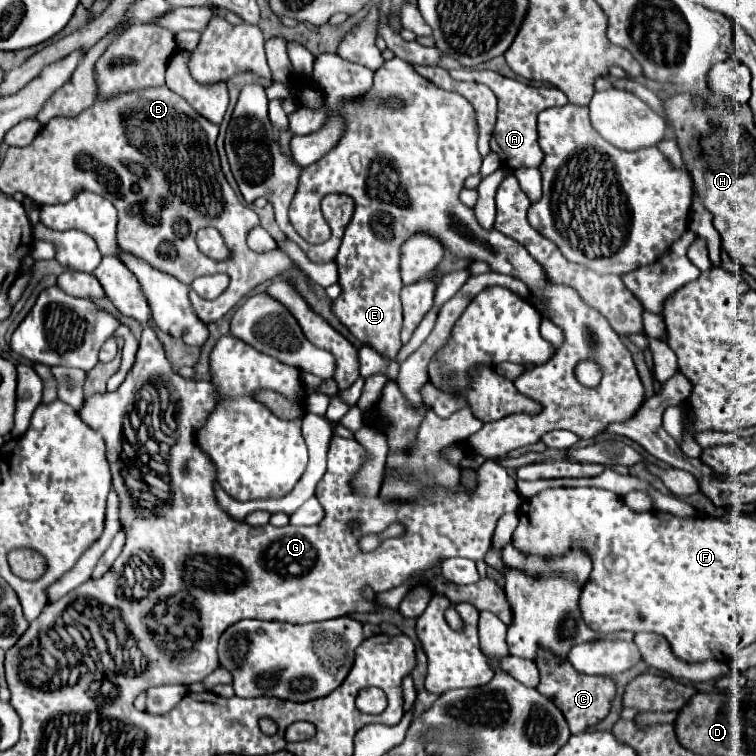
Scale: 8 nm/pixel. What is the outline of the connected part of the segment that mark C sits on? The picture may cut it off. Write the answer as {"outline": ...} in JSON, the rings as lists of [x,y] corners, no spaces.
{"outline":[[[540,653],[540,659],[536,663],[540,669],[538,691],[544,697],[552,699],[562,709],[572,733],[582,733],[586,727],[596,725],[598,721],[602,721],[608,715],[610,703],[614,699],[614,683],[608,677],[578,673],[578,671],[574,671],[574,667],[568,665],[568,661],[558,665],[558,661],[552,659],[548,653]]]}

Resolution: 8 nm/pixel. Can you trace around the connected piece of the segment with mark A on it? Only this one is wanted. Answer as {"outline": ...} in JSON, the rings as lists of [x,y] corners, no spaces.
{"outline":[[[464,69],[470,71],[472,79],[466,81],[476,81],[488,85],[497,97],[497,119],[492,135],[492,151],[500,155],[500,161],[510,167],[510,169],[522,169],[522,167],[540,167],[542,165],[542,149],[538,145],[538,133],[536,133],[536,117],[540,111],[556,105],[566,105],[568,99],[560,89],[548,89],[548,87],[528,87],[520,81],[502,77],[496,71],[482,71],[482,69]]]}

